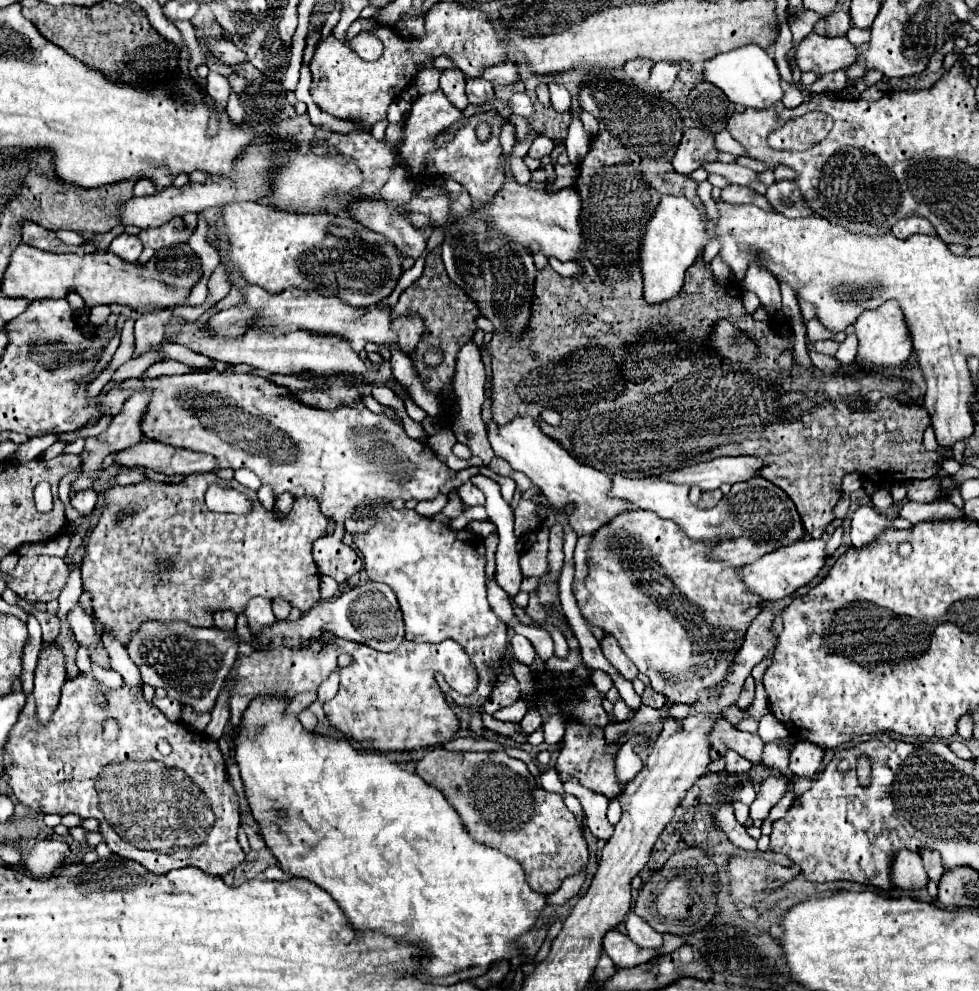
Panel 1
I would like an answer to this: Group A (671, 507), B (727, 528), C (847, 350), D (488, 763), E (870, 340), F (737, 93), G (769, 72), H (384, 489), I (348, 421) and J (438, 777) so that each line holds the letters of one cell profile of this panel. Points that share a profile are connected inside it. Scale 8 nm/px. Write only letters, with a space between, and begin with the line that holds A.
A B
C
D J
E
F G
H I

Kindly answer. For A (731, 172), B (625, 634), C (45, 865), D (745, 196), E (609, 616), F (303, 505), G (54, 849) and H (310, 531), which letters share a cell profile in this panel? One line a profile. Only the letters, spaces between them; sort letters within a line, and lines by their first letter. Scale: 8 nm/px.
A
B E
C G
D
F H

